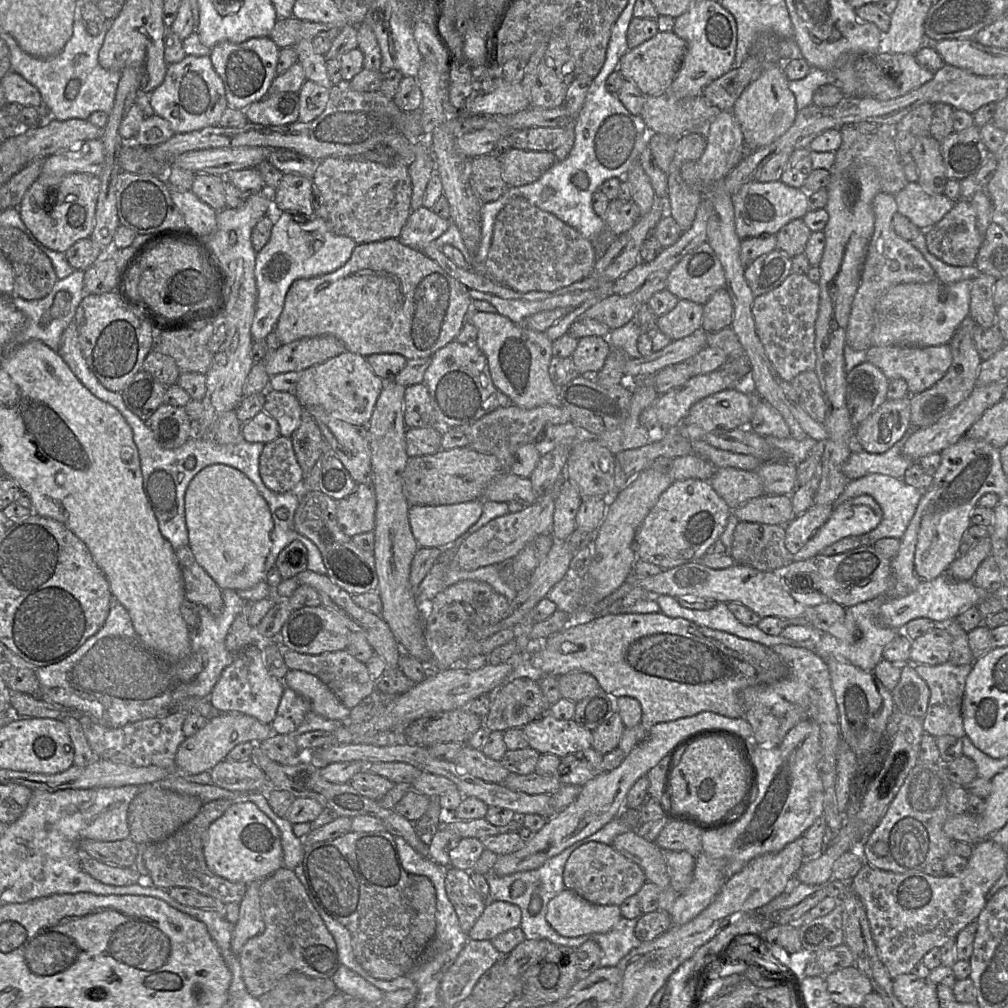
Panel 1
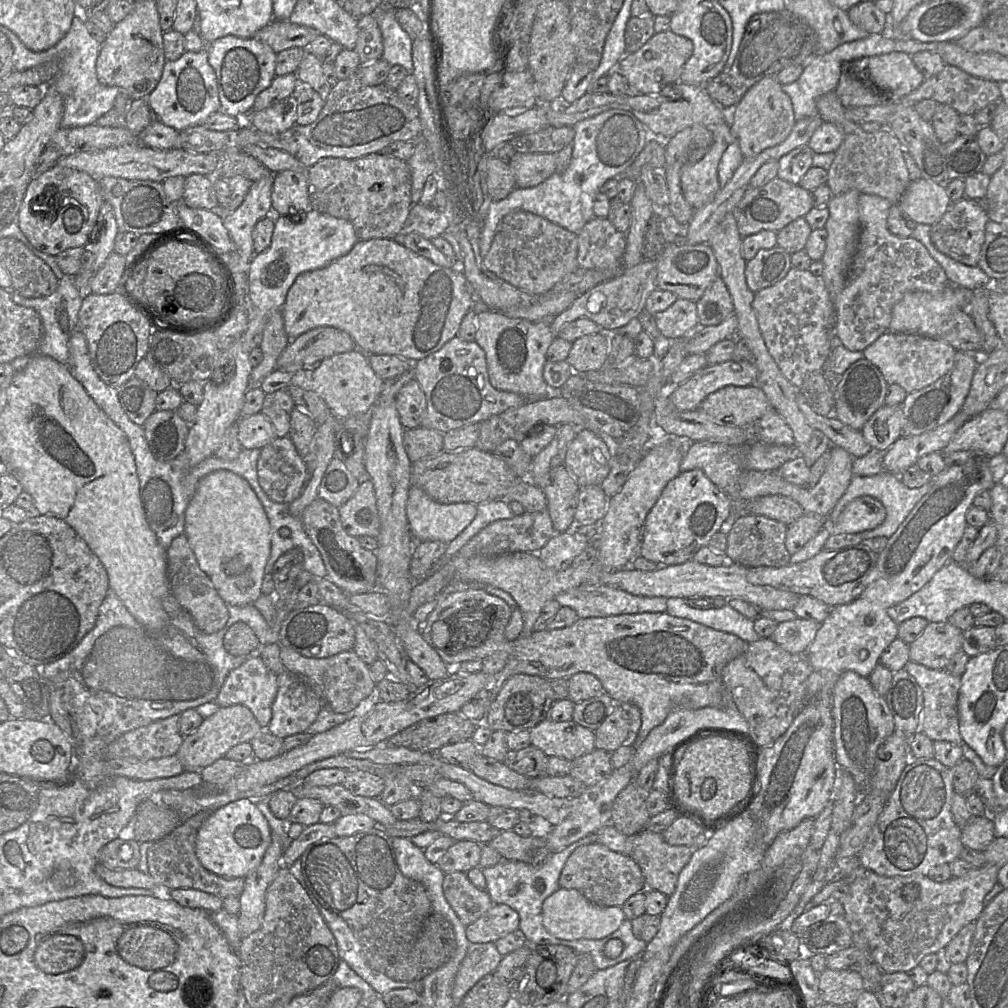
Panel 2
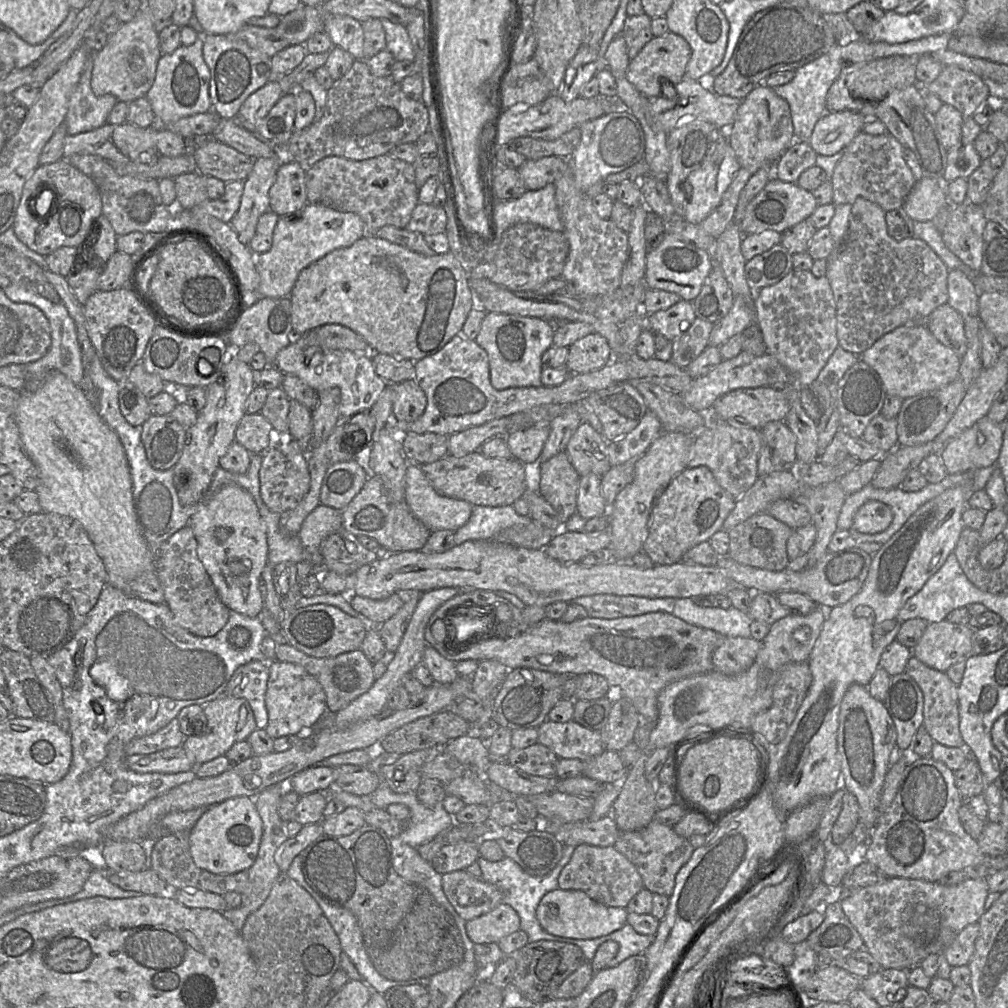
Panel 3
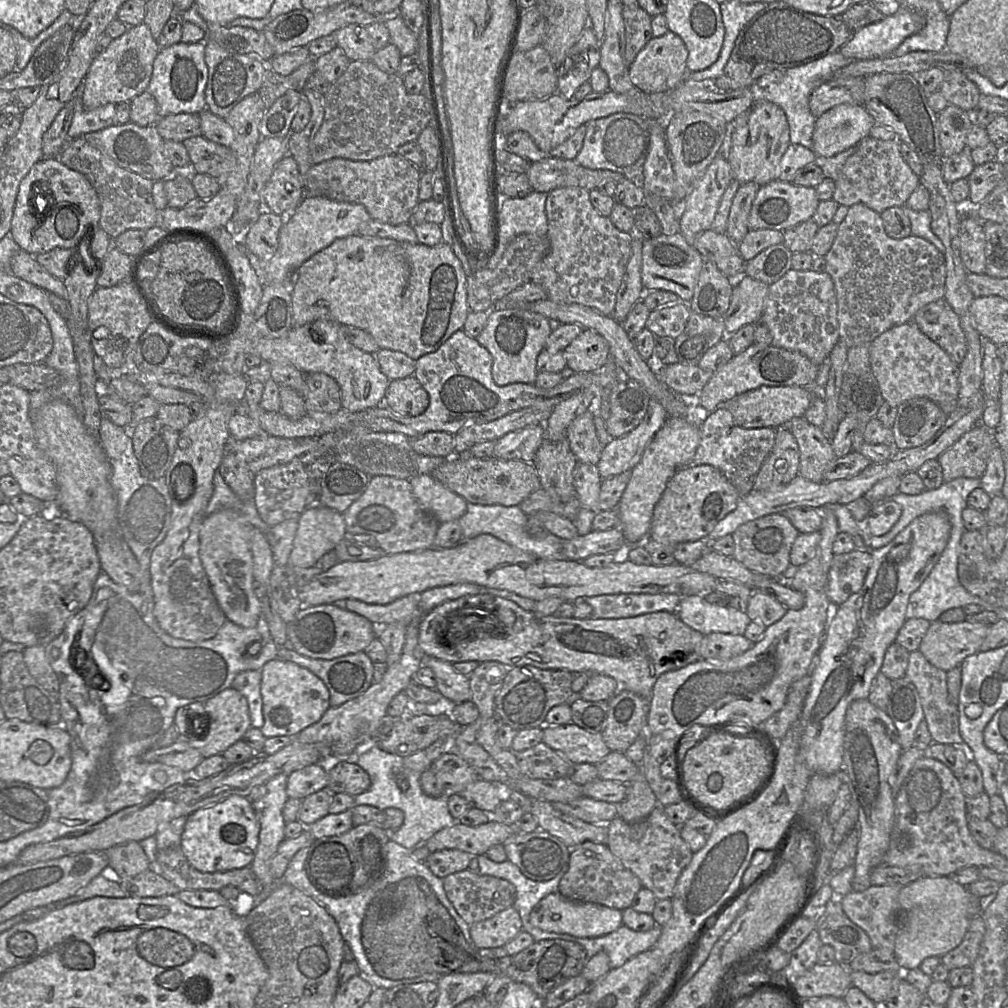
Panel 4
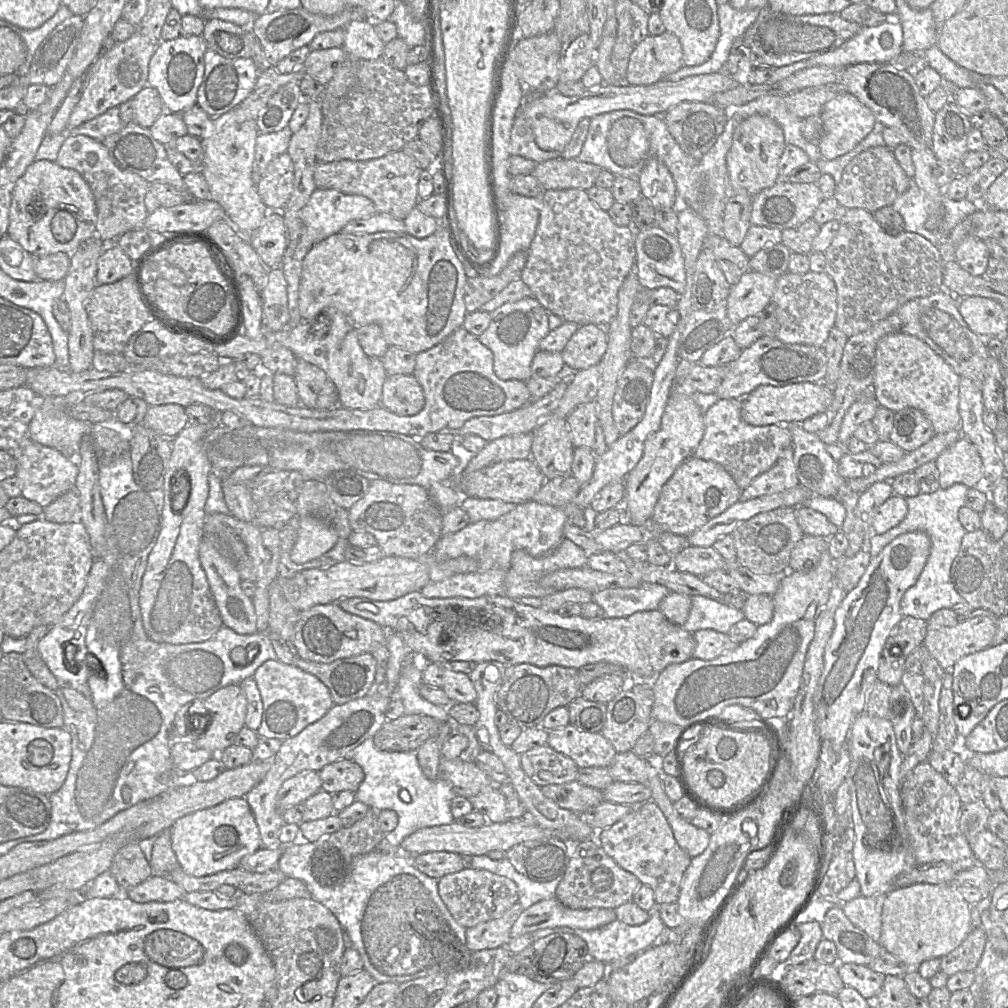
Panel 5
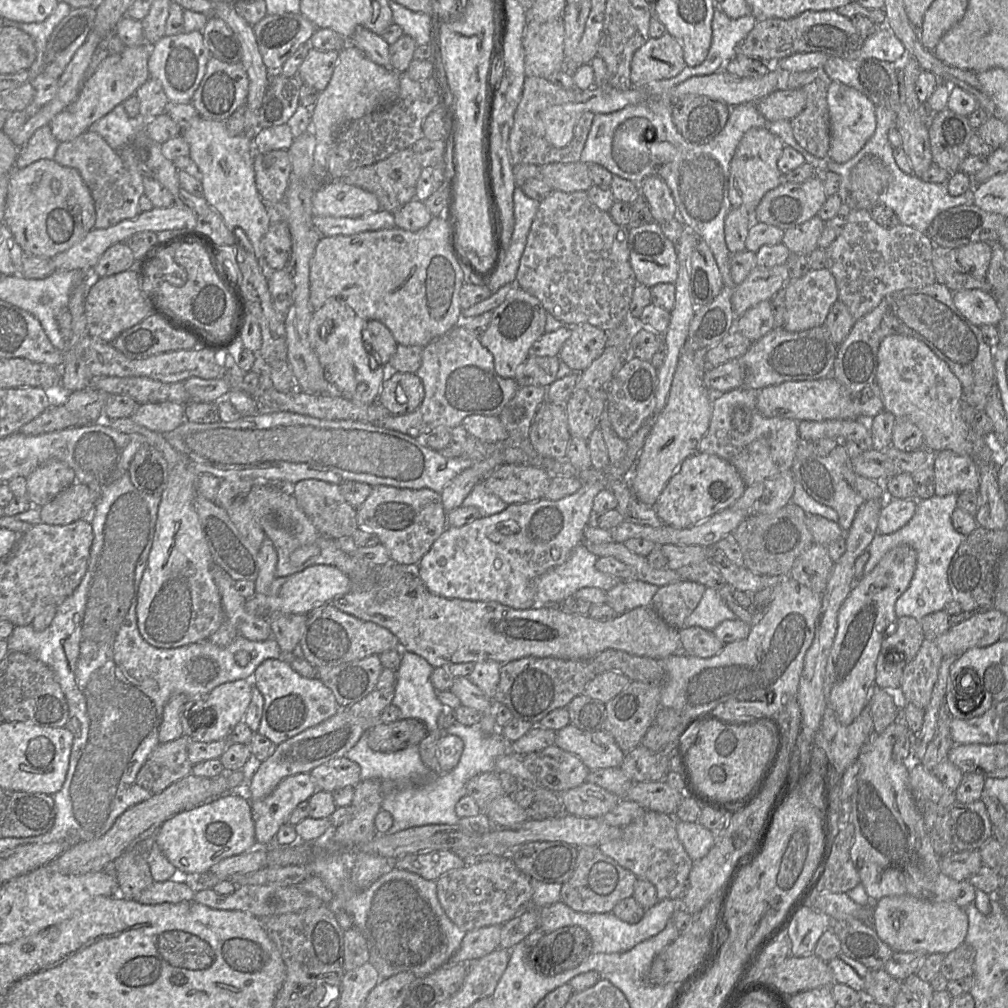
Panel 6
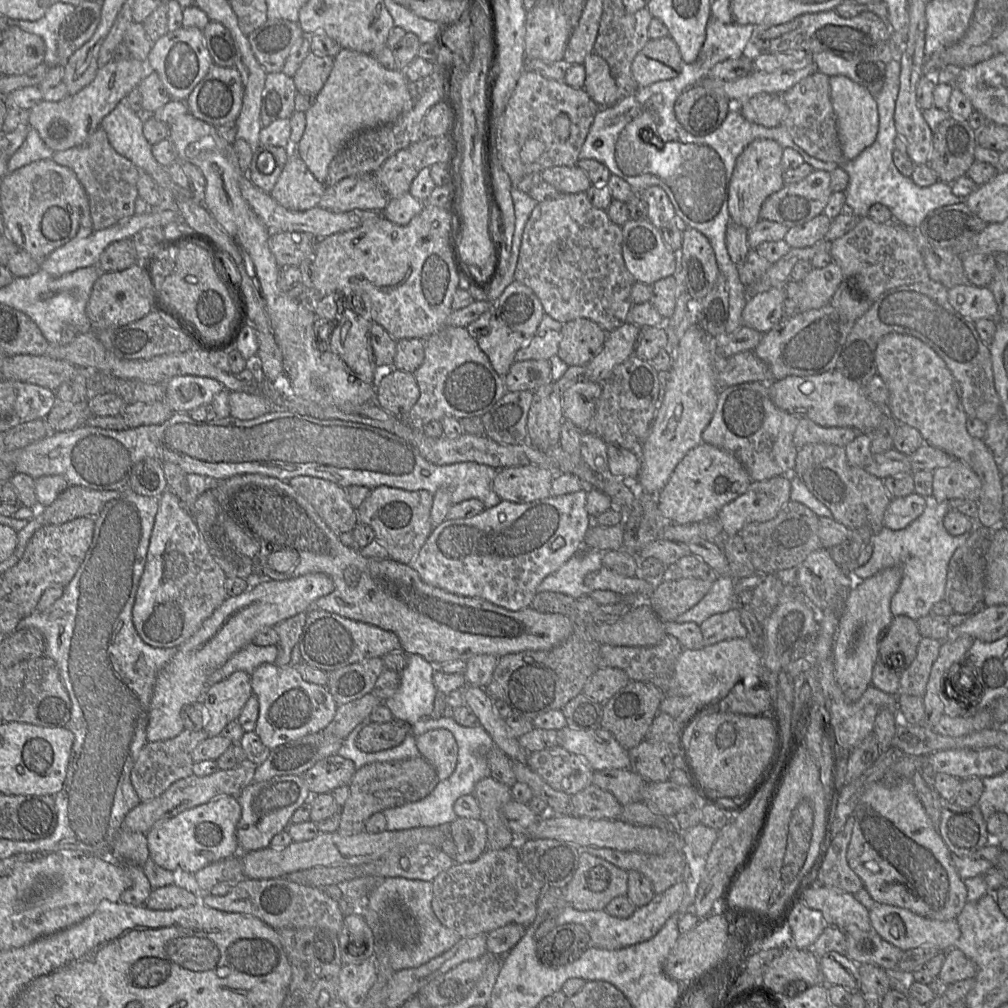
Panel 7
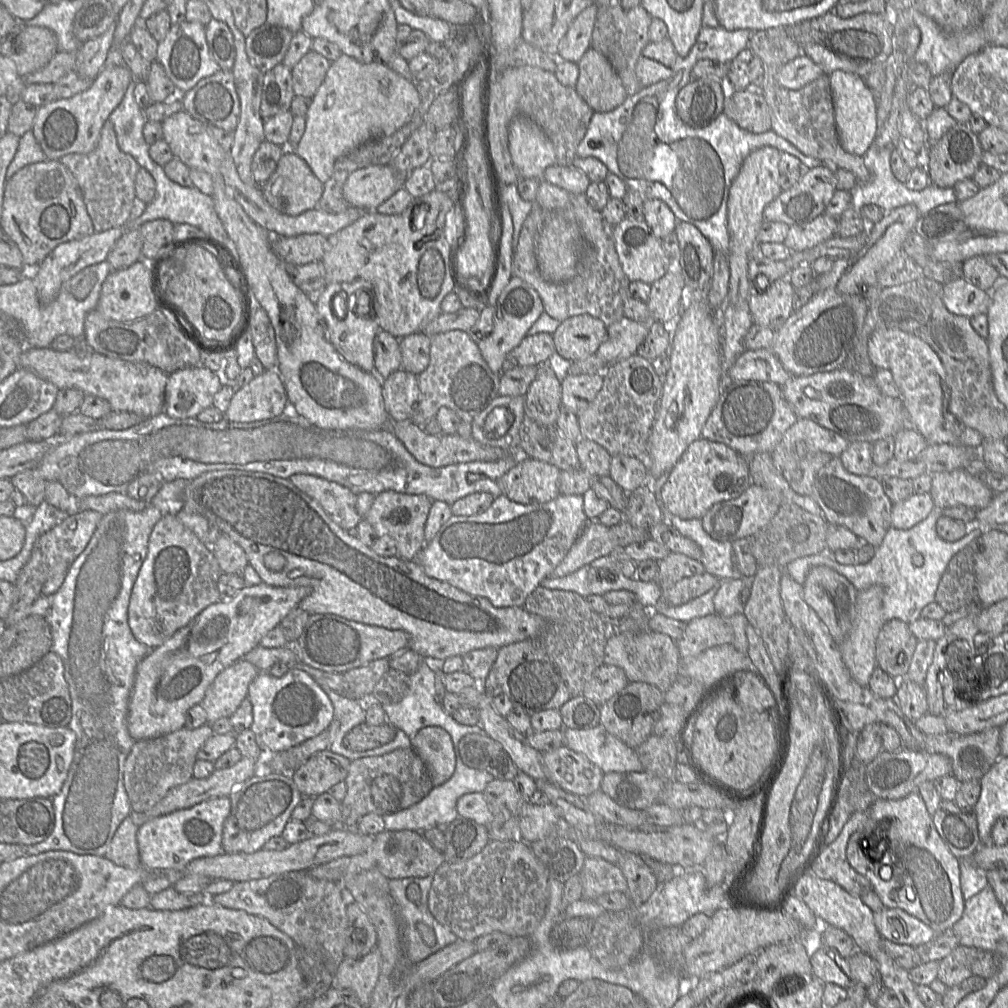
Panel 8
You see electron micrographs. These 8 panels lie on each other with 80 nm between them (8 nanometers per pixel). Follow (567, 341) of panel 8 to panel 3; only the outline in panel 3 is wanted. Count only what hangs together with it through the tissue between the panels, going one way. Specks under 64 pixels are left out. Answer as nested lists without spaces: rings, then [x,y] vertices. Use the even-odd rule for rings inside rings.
[[[593,332],[568,347],[565,367],[572,374],[584,374],[598,370],[612,359],[608,341]]]

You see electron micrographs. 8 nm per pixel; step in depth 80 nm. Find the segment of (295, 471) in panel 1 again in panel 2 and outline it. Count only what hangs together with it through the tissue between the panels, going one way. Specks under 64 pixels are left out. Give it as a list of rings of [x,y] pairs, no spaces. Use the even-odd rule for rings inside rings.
[[[288,436],[275,437],[261,449],[257,474],[271,500],[290,504],[304,484],[306,463]]]

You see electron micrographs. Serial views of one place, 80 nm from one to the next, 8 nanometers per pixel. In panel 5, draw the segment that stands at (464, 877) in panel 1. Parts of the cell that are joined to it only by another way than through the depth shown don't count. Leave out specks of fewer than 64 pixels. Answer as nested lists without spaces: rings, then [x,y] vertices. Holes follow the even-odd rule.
[[[465,868],[438,881],[442,901],[457,923],[465,928],[502,916],[519,899],[517,885],[512,880],[483,869]]]

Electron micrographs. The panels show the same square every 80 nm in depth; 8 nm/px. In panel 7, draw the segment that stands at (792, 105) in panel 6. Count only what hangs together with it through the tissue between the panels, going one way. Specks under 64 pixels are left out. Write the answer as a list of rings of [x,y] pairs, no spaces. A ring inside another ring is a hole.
[[[762,93],[742,101],[740,112],[749,122],[772,128],[781,124],[788,107],[780,94]]]

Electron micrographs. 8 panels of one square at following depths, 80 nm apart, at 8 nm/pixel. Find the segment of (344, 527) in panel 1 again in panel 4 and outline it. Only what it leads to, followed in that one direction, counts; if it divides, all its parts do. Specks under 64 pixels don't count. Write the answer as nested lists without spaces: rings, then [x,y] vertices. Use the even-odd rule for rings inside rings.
[[[390,476],[370,477],[365,492],[344,511],[343,518],[346,532],[351,534],[368,534],[373,536],[382,554],[414,552],[433,547],[434,539],[439,528],[438,520],[426,512],[416,499],[409,480]]]

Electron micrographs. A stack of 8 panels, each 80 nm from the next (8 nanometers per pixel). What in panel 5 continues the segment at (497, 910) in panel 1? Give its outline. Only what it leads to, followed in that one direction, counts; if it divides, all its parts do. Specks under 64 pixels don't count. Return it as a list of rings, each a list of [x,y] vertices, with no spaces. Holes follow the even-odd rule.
[[[517,902],[502,916],[466,928],[466,946],[472,952],[506,946],[510,930],[524,908]]]

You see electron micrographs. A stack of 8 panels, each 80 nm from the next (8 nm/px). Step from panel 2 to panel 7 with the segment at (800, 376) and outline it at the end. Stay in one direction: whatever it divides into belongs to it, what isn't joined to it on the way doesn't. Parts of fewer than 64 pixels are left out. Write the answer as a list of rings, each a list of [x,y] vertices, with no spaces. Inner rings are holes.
[[[833,261],[825,268],[813,268],[800,283],[798,312],[819,309],[830,304],[837,288],[843,281],[842,271]]]

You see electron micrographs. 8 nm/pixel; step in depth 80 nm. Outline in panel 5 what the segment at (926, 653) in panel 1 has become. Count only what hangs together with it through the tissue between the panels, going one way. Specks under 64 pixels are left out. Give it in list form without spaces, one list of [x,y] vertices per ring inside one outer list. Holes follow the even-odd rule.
[[[976,616],[954,626],[929,626],[923,645],[945,670],[951,670],[963,656],[991,646],[997,629],[997,616]]]

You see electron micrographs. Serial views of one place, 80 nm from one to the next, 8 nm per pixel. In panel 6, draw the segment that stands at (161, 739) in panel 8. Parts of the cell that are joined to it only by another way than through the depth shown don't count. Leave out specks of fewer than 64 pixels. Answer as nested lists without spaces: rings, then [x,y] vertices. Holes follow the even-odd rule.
[[[182,735],[176,740],[160,743],[139,770],[137,784],[156,795],[189,775],[193,766],[188,758],[191,742],[190,736]]]

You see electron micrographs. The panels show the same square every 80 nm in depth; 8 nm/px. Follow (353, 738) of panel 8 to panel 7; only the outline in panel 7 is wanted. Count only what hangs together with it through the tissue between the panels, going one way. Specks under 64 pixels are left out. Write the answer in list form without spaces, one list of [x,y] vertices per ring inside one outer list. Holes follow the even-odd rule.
[[[405,721],[369,722],[357,737],[357,747],[366,753],[379,752],[400,745],[409,734],[411,725]]]

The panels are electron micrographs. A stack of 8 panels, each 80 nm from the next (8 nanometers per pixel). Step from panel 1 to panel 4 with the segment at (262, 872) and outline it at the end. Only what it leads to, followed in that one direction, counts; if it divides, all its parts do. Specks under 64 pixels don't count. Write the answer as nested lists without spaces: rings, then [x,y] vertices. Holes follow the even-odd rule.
[[[230,796],[189,816],[180,840],[188,862],[200,872],[222,872],[249,867],[259,843],[260,823],[249,798]]]

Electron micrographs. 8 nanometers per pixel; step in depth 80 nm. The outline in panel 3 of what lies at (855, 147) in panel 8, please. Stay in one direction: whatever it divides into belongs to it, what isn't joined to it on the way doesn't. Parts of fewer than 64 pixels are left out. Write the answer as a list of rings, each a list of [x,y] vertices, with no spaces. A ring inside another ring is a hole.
[[[827,112],[815,125],[809,144],[817,155],[832,156],[863,131],[867,116],[861,112]]]

